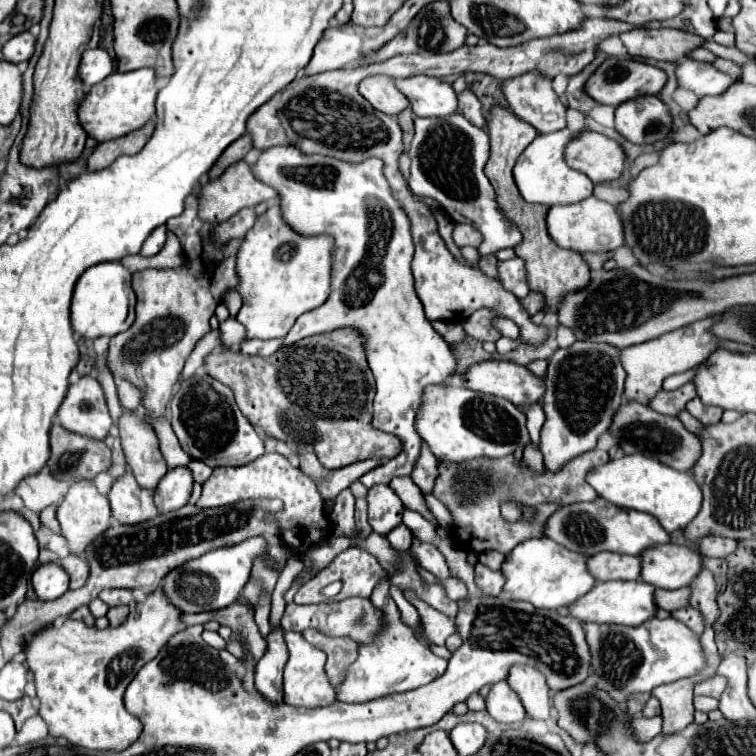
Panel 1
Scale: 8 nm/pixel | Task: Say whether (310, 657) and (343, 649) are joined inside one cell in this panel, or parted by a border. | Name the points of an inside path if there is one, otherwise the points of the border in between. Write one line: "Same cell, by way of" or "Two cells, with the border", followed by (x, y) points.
Two cells, with the border (303, 633), (304, 638), (310, 641), (312, 646), (326, 653), (326, 676), (330, 684), (336, 689)

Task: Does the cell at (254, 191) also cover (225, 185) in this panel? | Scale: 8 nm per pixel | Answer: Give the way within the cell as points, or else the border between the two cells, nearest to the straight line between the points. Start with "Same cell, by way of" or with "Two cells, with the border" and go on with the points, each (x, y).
Same cell, by way of (241, 179)

